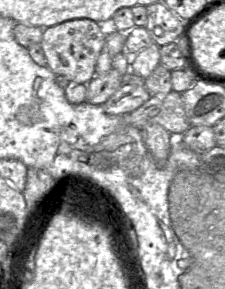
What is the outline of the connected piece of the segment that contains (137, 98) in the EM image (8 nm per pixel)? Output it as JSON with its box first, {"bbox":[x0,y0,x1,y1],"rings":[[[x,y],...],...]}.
{"bbox":[104,70,152,116],"rings":[[[131,70],[124,77],[124,83],[104,103],[104,111],[113,116],[124,116],[141,107],[152,95],[147,91],[144,80],[131,74]]]}

